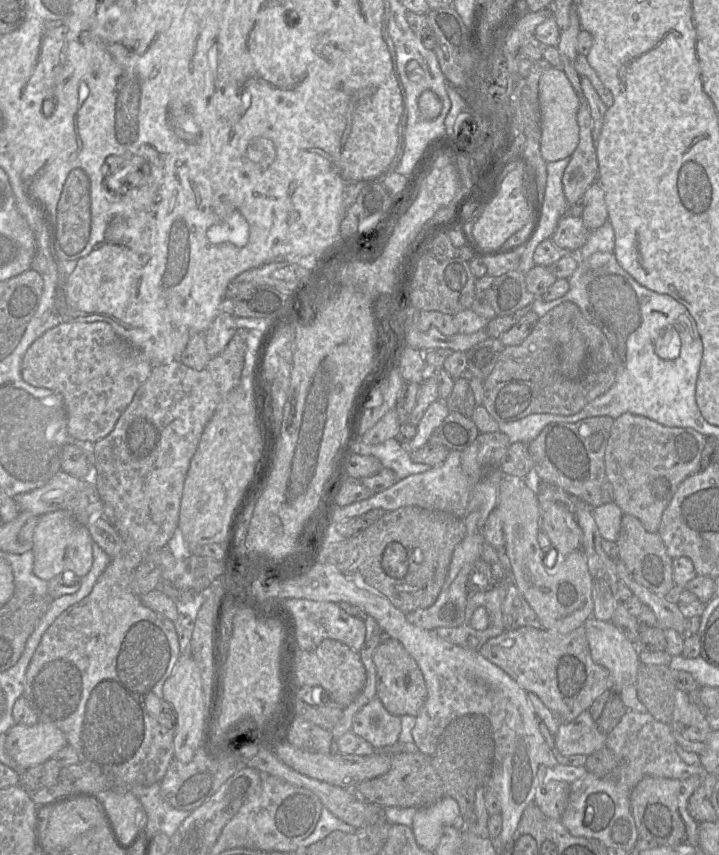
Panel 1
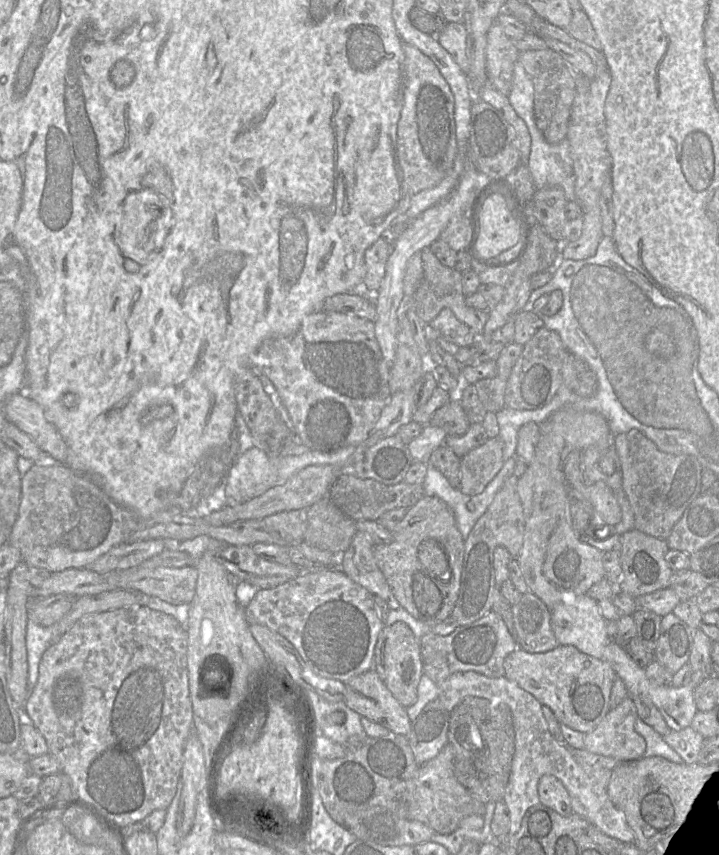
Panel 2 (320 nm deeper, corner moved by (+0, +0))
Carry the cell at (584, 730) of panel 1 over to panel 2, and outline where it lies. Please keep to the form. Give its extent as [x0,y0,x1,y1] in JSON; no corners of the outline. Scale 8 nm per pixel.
[584,696,645,762]

